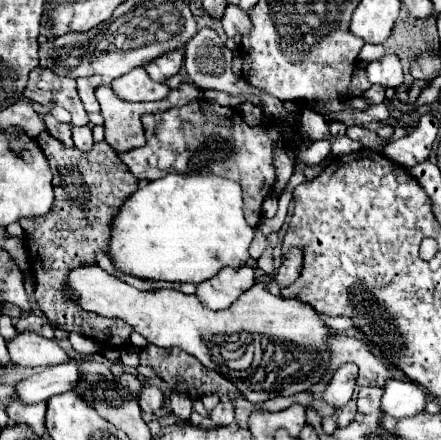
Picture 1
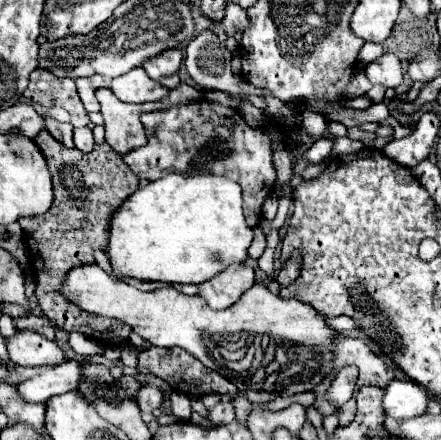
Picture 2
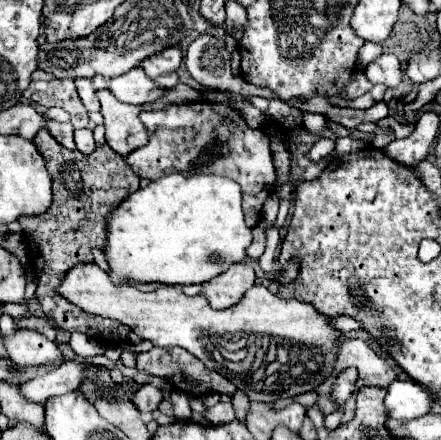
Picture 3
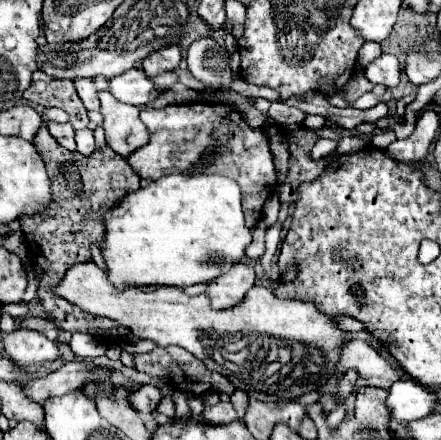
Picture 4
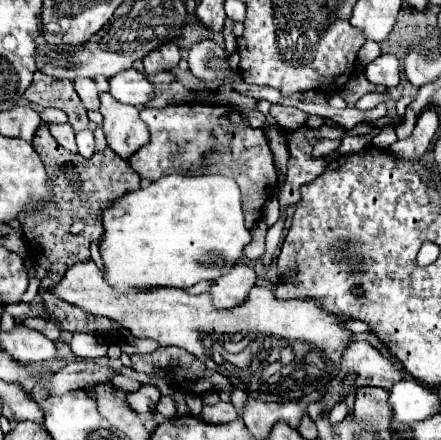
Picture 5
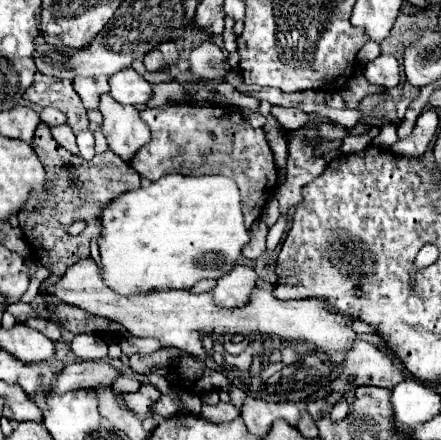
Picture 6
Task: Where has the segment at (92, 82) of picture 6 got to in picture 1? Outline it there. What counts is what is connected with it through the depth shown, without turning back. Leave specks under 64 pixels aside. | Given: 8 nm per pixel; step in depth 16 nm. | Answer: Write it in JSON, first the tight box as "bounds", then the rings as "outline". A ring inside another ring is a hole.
{"bounds":[76,76,104,112],"outline":[[[90,76],[90,78],[78,78],[76,86],[78,86],[78,94],[82,98],[82,104],[86,108],[86,112],[100,112],[98,100],[94,96],[94,90],[102,84],[104,80],[100,76]]]}

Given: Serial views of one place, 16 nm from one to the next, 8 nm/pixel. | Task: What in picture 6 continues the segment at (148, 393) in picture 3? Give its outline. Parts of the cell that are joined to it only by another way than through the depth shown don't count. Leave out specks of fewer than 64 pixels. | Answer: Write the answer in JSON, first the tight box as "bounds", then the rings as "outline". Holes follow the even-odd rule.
{"bounds":[124,384,160,414],"outline":[[[140,384],[140,390],[134,394],[126,394],[124,402],[128,404],[128,408],[136,414],[144,414],[150,412],[152,404],[160,398],[160,392],[156,388],[152,388],[152,384]]]}

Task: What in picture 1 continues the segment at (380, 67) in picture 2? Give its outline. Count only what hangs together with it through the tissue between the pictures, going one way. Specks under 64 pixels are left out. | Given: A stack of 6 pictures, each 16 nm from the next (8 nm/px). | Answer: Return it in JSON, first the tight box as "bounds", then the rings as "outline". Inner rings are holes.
{"bounds":[366,54,404,88],"outline":[[[386,54],[380,60],[370,62],[366,66],[366,76],[372,84],[380,84],[380,86],[386,86],[386,88],[398,88],[404,80],[400,60],[394,54]]]}

